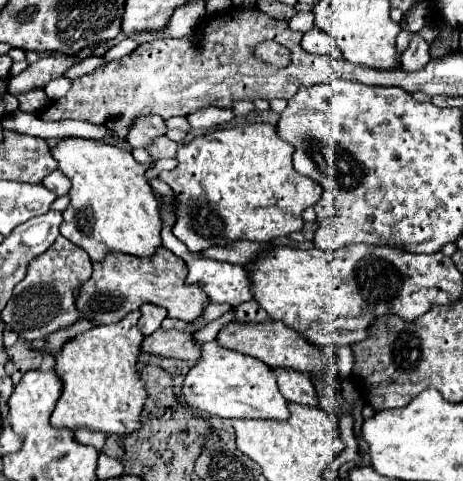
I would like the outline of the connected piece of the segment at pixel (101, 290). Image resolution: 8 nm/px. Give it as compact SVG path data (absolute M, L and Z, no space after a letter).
M159 247L151 257L135 257L135 255L105 255L103 261L93 263L93 275L83 283L77 293L75 307L81 313L81 319L91 319L97 325L109 325L121 321L129 311L139 309L143 303L153 303L165 307L171 319L181 319L185 323L195 321L209 301L207 295L197 285L187 285L187 265L175 253L167 251L167 247Z

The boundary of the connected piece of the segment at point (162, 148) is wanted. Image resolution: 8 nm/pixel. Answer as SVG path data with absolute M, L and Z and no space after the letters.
M165 135L155 137L155 139L153 139L153 143L149 143L149 145L145 147L145 151L147 151L153 159L167 159L167 157L175 157L177 149L179 149L179 145L177 145L177 143L173 143L173 141L171 141L169 137L165 137Z

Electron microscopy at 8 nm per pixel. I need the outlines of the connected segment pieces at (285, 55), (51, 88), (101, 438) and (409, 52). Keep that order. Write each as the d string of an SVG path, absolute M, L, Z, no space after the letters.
M263 41L263 43L259 43L257 49L255 49L255 55L261 61L265 61L265 63L269 63L273 67L285 67L291 61L289 51L285 47L281 47L279 43L275 43L275 41Z
M59 77L59 79L55 79L55 81L51 81L47 87L45 87L45 93L47 93L47 97L49 99L53 99L53 101L57 101L59 97L63 97L69 89L71 89L71 79L67 79L67 77Z
M75 431L75 437L77 437L79 443L91 445L91 447L95 447L99 451L103 447L107 435L103 435L101 431Z
M411 33L411 43L403 51L403 55L401 55L401 67L407 69L407 71L417 71L429 59L431 59L431 55L429 55L429 43L419 33Z

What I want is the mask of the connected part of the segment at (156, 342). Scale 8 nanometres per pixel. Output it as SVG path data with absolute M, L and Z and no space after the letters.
M157 329L153 335L145 337L141 343L141 351L163 355L163 357L175 357L175 359L187 359L197 361L199 359L199 345L193 343L193 335L189 331L177 331L177 329Z

